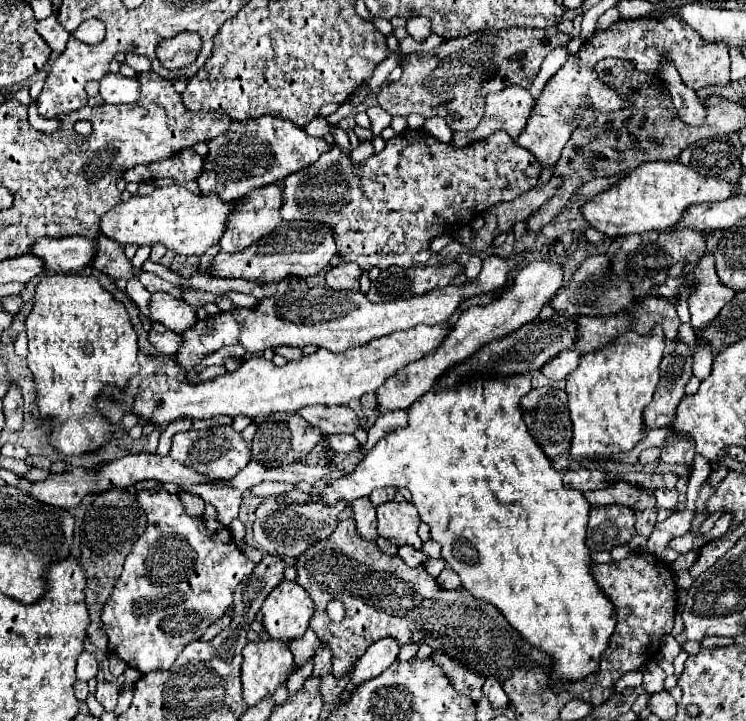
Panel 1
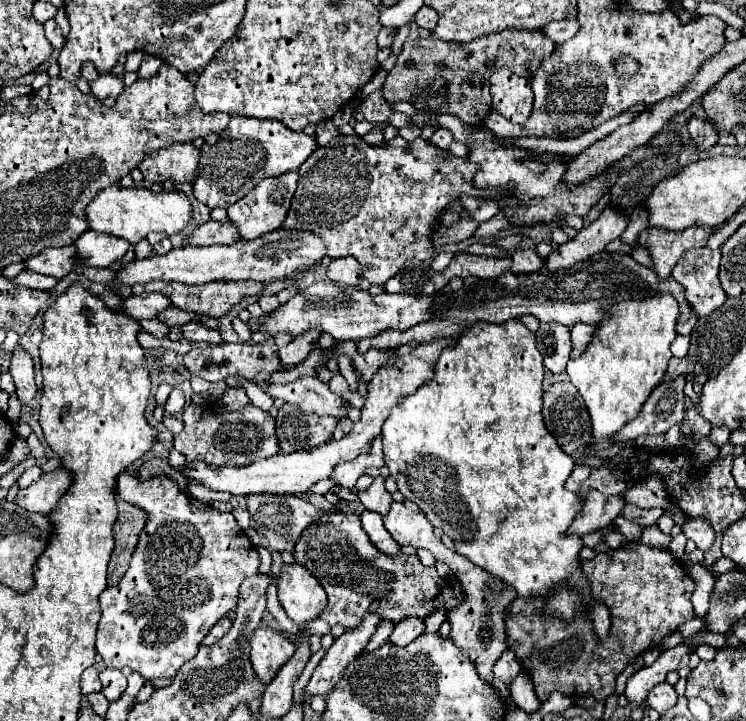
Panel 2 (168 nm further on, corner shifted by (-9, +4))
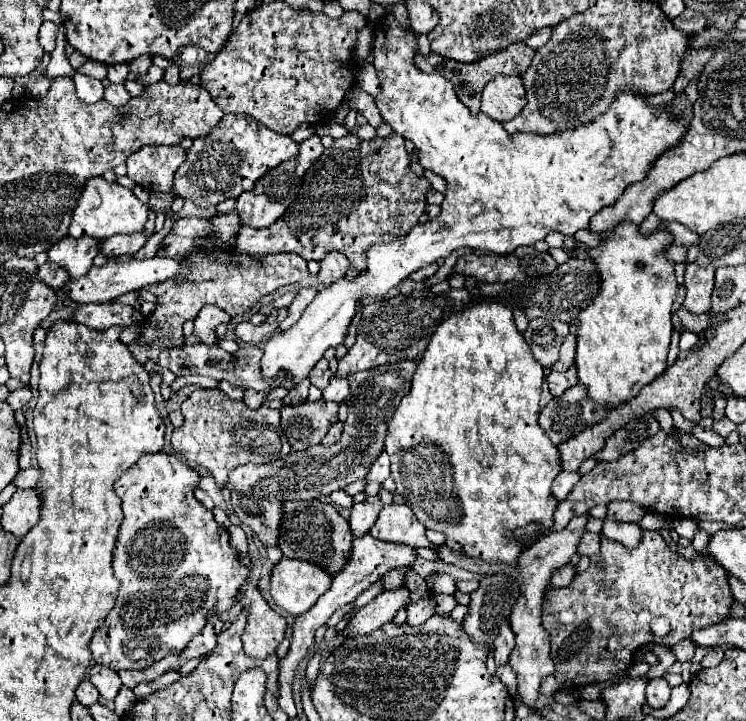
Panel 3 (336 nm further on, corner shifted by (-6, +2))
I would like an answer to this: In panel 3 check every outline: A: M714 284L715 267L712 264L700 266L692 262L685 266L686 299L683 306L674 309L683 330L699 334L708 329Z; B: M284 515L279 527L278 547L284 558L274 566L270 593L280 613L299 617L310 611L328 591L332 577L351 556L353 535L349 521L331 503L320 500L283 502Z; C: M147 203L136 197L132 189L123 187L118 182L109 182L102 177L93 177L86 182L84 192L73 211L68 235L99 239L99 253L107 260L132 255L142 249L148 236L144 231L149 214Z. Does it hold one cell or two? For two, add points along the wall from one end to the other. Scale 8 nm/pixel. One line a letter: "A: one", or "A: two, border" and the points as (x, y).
A: two, border (682, 306), (694, 313), (704, 312), (708, 314)
B: two, border (284, 558), (300, 558), (313, 562), (332, 576)
C: two, border (143, 230), (131, 234), (112, 234), (107, 238), (99, 240)

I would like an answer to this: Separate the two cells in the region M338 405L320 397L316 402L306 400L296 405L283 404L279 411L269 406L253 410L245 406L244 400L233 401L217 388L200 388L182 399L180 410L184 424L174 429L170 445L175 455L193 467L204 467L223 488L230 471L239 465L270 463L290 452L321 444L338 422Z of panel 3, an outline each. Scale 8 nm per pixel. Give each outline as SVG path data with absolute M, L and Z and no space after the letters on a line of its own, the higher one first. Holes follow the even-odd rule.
M200 388L188 398L182 399L180 410L184 415L184 424L174 429L172 433L170 445L173 453L182 457L193 467L204 467L209 474L214 476L220 488L225 486L230 471L235 467L245 463L270 463L282 459L292 452L292 446L288 443L288 439L284 436L284 430L280 426L280 412L269 406L260 406L257 410L253 410L245 406L244 400L233 401L217 388Z
M302 401L296 405L282 405L279 410L280 426L292 446L292 452L309 449L321 444L326 434L338 422L339 403L325 401Z

